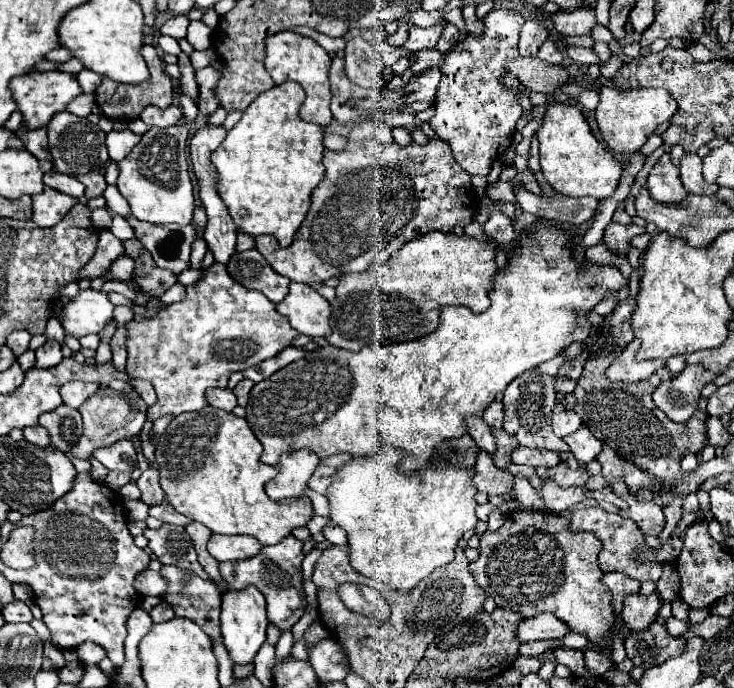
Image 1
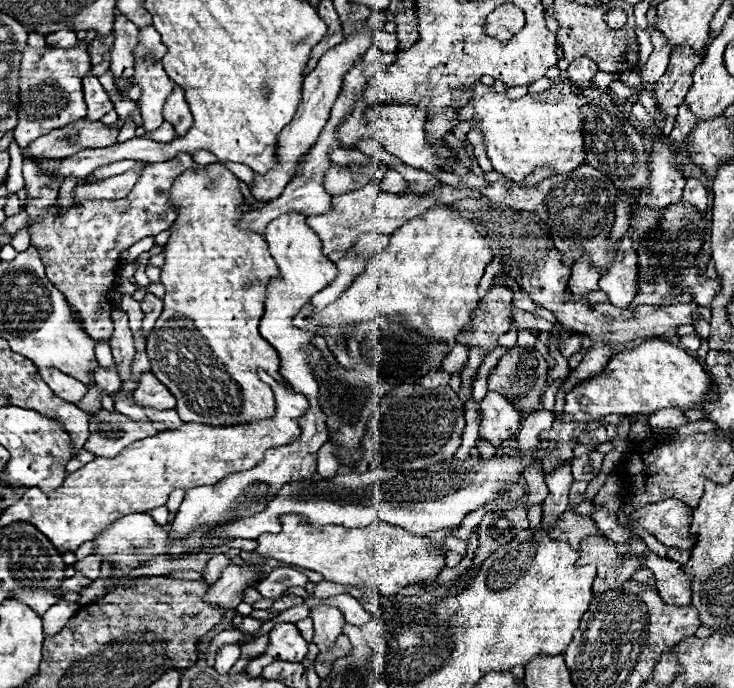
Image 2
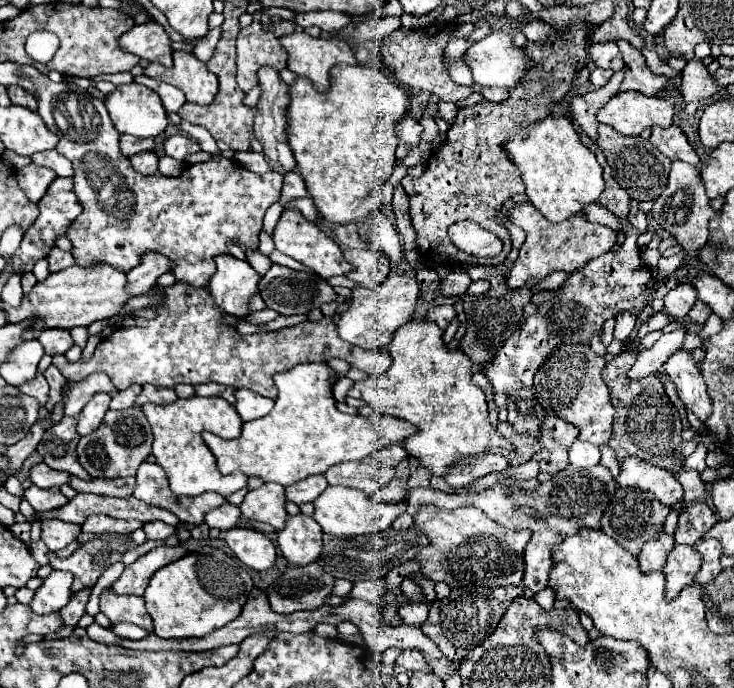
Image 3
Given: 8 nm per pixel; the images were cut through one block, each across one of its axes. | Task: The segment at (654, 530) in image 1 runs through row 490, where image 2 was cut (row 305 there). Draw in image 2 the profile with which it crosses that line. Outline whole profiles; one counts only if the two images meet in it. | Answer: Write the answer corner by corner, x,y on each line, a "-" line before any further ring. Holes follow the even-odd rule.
622,238
614,266
598,284
614,306
628,306
634,300
638,294
638,256
630,238

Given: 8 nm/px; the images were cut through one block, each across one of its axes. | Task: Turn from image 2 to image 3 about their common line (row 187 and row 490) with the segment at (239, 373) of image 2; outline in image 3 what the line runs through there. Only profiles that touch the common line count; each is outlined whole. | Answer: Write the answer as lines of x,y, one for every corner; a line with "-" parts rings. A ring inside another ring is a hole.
192,396
188,400
176,400
174,404
158,406
158,404
144,404
140,406
146,414
152,434
154,434
154,450
156,462
166,470
170,480
170,490
180,496
198,496
204,492
218,492
222,496
230,496
246,486
246,476
242,472
234,472
222,476
214,464
214,454
202,442
202,432
210,430
220,438
238,438
242,430
242,418
238,416
236,408
228,404
224,398
198,398

